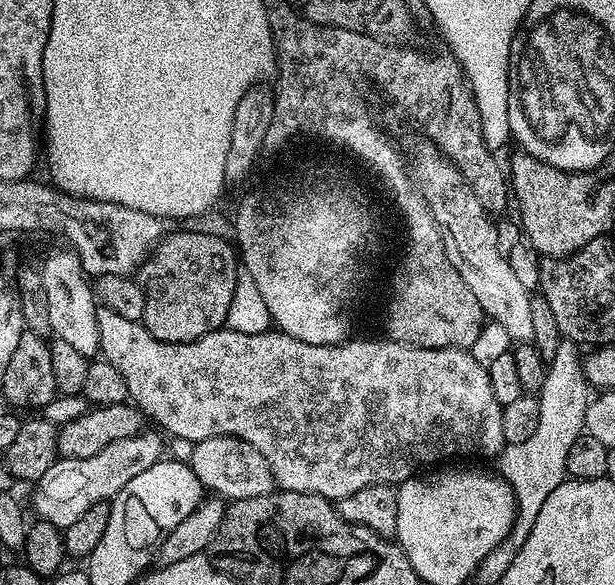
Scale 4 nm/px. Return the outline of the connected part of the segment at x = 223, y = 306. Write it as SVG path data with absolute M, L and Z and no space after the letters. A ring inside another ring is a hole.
M165 232L156 243L156 248L148 254L138 270L138 282L145 293L145 313L142 324L154 335L154 339L167 345L197 341L202 335L223 329L228 323L230 299L234 296L234 283L238 272L238 253L223 237L209 233Z

